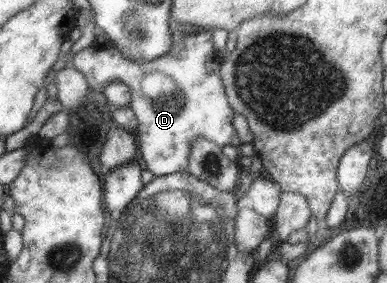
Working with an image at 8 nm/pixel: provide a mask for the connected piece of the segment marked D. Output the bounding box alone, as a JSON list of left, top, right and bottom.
[71,27,239,176]

